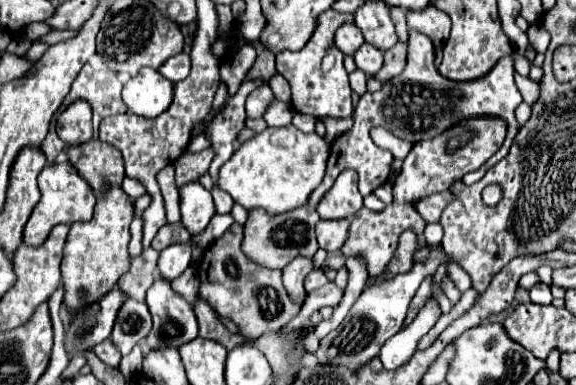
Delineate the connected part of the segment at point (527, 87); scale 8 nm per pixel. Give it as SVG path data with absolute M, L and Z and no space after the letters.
M515 72L515 82L523 97L523 101L532 106L540 96L539 84L521 76L518 72Z

